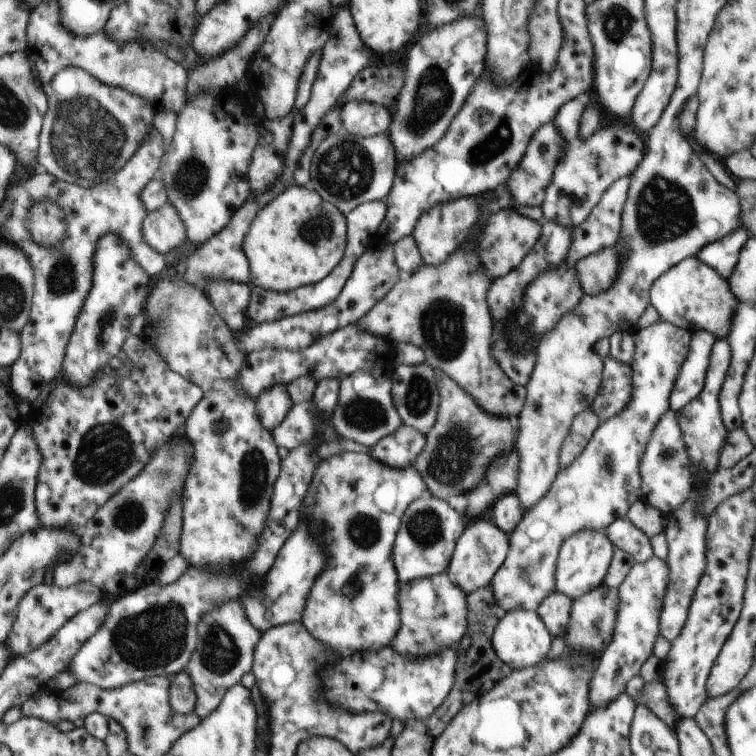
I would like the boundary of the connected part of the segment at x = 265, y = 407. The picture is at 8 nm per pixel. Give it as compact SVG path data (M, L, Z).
M276 384L260 392L256 399L256 414L262 422L262 428L272 432L288 416L294 402L288 394L288 385Z

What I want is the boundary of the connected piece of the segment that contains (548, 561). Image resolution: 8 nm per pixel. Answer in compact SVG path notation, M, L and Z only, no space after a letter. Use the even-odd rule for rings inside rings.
M660 321L648 328L635 327L632 338L636 344L632 364L629 364L632 368L632 400L618 416L600 423L584 452L566 468L559 470L544 498L540 498L536 506L525 511L522 520L510 534L507 557L490 584L501 613L518 609L537 611L544 598L555 591L556 559L564 540L581 530L604 532L614 520L626 518L632 504L643 499L640 460L658 420L670 409L670 393L688 356L691 333L674 324Z

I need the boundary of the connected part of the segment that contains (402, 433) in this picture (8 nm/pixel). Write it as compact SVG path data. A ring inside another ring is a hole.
M403 424L398 430L371 447L369 455L386 466L406 468L413 464L424 445L425 436L422 432Z

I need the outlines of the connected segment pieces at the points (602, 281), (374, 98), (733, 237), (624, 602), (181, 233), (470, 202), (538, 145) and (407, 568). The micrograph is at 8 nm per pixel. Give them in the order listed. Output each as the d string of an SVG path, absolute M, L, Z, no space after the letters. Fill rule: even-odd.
M614 245L578 260L575 271L583 294L594 296L608 290L618 278L620 258L620 250Z
M370 66L356 75L348 86L341 105L352 100L372 102L391 109L404 86L404 68L398 66Z
M743 225L738 226L738 230L726 234L724 238L706 244L696 256L714 268L722 278L729 280L738 262L740 249L749 237L747 229Z
M653 556L643 563L634 563L618 590L618 610L616 624L612 632L612 642L596 657L596 670L589 686L591 708L606 708L612 700L626 692L627 683L640 676L642 665L654 656L655 641L660 635L660 612L662 598L670 580L670 570L666 560Z
M170 203L158 210L150 211L144 218L143 236L144 240L160 254L170 252L172 248L182 244L184 238L188 238L184 222L176 212L176 206Z
M466 196L452 200L452 202L442 202L436 204L428 211L423 212L416 223L413 230L414 242L420 250L423 264L434 269L437 266L444 264L448 257L463 244L470 232L470 229L476 220L478 220L478 203L479 196Z
M552 122L536 129L526 147L522 160L514 168L512 176L510 176L506 183L506 188L508 188L510 196L512 196L512 207L514 209L522 208L522 206L542 206L546 189L550 182L552 182L554 168L560 164L560 156L562 156L560 148L562 148L562 144L566 144L566 142L564 142L564 138L560 136L560 132L556 130L556 126Z
M432 494L413 500L404 512L392 548L392 558L400 584L446 572L458 538L464 532L464 515L447 501Z

